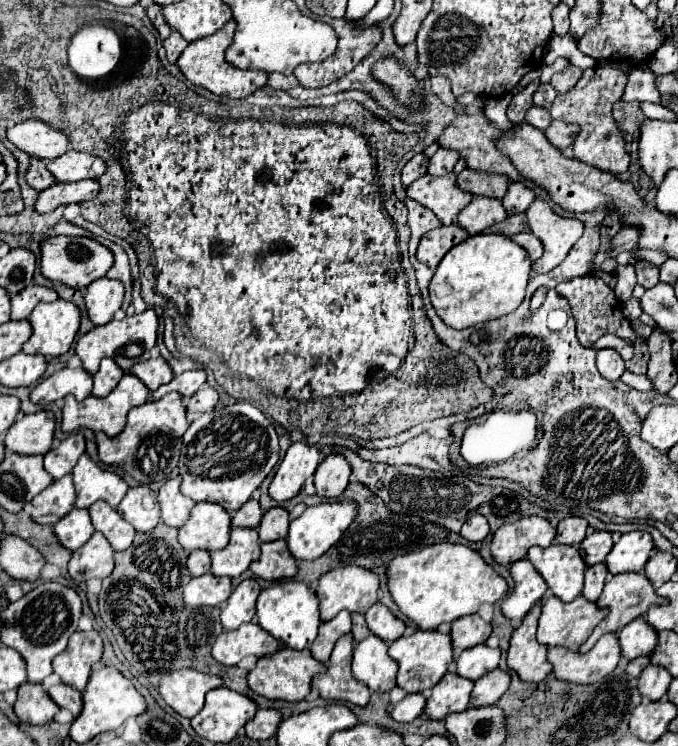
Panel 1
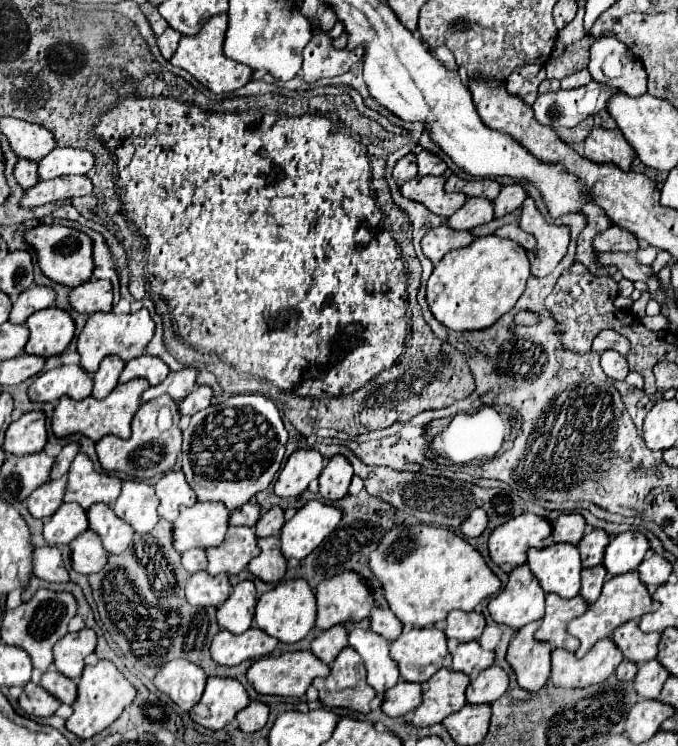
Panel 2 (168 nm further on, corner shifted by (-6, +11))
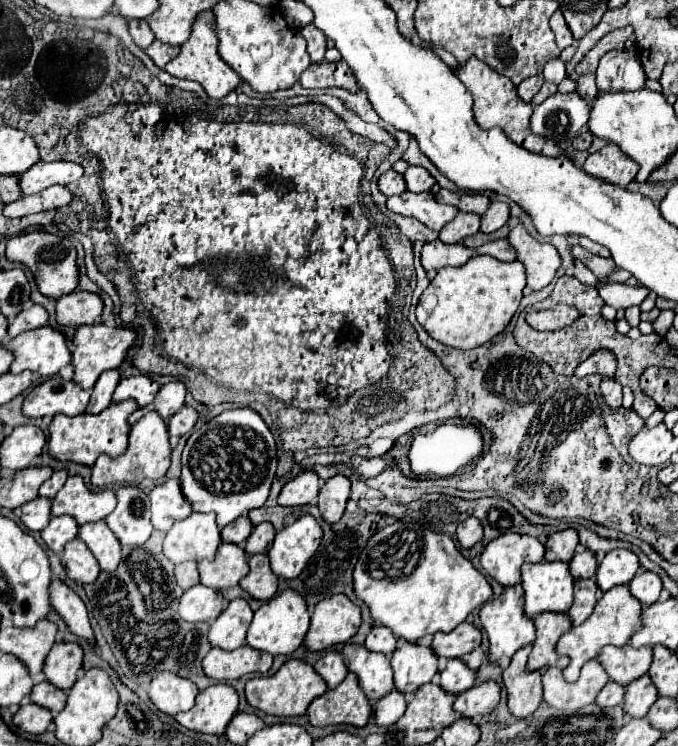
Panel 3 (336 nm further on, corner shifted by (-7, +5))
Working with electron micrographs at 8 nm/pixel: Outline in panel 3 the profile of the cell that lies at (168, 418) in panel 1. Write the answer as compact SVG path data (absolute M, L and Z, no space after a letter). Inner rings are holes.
M150 411L132 425L128 451L122 457L112 459L108 455L100 455L96 459L96 463L92 467L92 485L96 485L96 487L104 487L110 483L138 485L144 479L158 481L170 469L170 455L172 455L172 449L170 449L170 441L168 441L168 425L156 411Z

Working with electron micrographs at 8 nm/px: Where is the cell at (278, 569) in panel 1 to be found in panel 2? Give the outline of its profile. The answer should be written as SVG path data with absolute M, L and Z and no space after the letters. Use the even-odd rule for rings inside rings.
M267 537L257 541L261 553L247 565L249 573L265 583L277 583L285 575L287 561L281 557L279 551L279 537Z

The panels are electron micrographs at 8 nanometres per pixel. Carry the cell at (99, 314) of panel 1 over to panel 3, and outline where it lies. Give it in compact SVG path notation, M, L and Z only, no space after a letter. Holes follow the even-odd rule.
M80 289L58 299L58 305L56 305L58 323L66 325L66 327L100 323L102 311L104 311L102 297L96 293L80 291Z

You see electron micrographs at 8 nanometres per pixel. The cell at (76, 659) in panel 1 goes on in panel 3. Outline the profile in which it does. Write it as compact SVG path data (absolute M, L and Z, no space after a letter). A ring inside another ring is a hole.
M56 643L46 657L44 675L52 685L60 689L70 689L78 679L82 659L84 651L78 643Z

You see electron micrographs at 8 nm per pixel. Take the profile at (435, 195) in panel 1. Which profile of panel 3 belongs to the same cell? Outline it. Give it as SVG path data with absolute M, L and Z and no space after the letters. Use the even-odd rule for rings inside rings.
M406 191L402 195L388 197L386 205L394 213L400 213L406 217L416 217L418 221L422 221L426 227L430 227L434 231L440 231L458 213L456 207L438 203L434 199L434 193L430 193L430 191L424 191L418 195L414 195L412 191Z

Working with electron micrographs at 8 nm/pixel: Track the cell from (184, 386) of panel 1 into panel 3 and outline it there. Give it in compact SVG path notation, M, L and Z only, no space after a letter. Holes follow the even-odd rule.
M172 381L172 383L166 383L162 385L162 389L158 391L156 399L146 405L146 407L140 407L138 411L134 411L130 415L130 423L136 423L142 415L146 415L148 411L158 411L164 419L172 417L176 411L182 409L184 405L184 397L186 397L186 385L182 381Z

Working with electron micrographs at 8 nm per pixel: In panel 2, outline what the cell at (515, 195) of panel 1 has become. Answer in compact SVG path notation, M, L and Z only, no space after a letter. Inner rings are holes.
M505 185L501 189L501 193L497 195L497 199L493 201L493 207L495 207L495 219L497 217L503 217L505 213L511 213L515 209L519 209L525 201L527 193L521 185Z

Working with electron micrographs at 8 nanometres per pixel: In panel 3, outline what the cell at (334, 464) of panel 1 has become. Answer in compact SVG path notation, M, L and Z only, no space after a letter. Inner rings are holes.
M340 473L330 477L322 485L320 495L318 495L318 507L320 507L322 517L326 521L330 521L330 523L336 523L344 513L348 497L350 497L350 481L348 481L348 477L344 477Z

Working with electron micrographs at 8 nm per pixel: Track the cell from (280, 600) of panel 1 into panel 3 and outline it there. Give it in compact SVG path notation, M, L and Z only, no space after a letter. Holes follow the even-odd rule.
M286 589L280 595L274 595L266 603L262 603L262 607L254 613L246 643L270 655L292 655L304 643L308 627L310 627L310 613L306 601L302 599L302 595L298 595L298 591Z

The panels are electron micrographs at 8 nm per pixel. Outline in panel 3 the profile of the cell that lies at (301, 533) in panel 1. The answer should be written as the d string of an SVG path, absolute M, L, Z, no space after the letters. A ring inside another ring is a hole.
M302 515L296 523L276 533L268 551L272 571L282 579L294 579L302 573L322 541L322 527L312 515Z

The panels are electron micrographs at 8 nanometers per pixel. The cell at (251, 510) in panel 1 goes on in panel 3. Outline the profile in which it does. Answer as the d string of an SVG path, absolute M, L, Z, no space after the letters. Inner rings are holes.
M248 517L236 519L234 523L230 523L230 525L226 525L226 527L222 529L222 541L242 545L242 543L250 537L252 529L254 529L254 527L252 527L252 523L250 523L250 519L248 519Z

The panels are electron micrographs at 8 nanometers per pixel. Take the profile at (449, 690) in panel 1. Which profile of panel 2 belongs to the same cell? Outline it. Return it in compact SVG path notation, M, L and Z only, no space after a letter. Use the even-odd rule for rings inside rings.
M439 669L429 681L421 685L421 705L413 711L409 725L413 727L431 727L441 723L447 715L459 711L465 701L465 689L469 677L463 673L449 673L449 669Z

